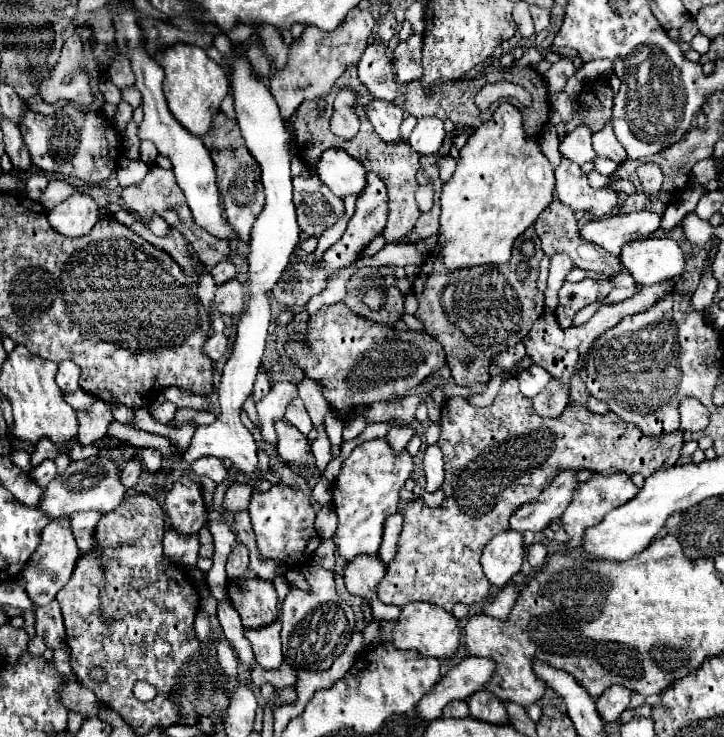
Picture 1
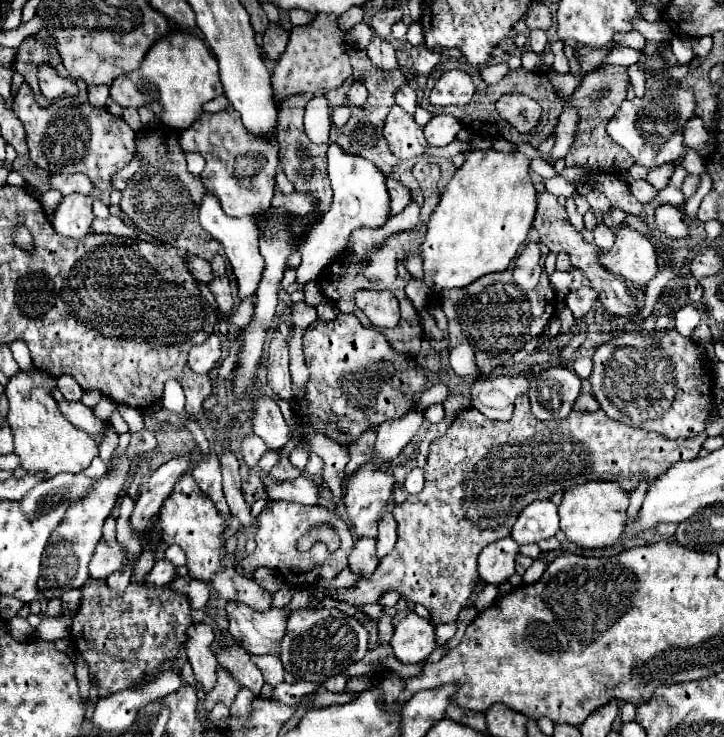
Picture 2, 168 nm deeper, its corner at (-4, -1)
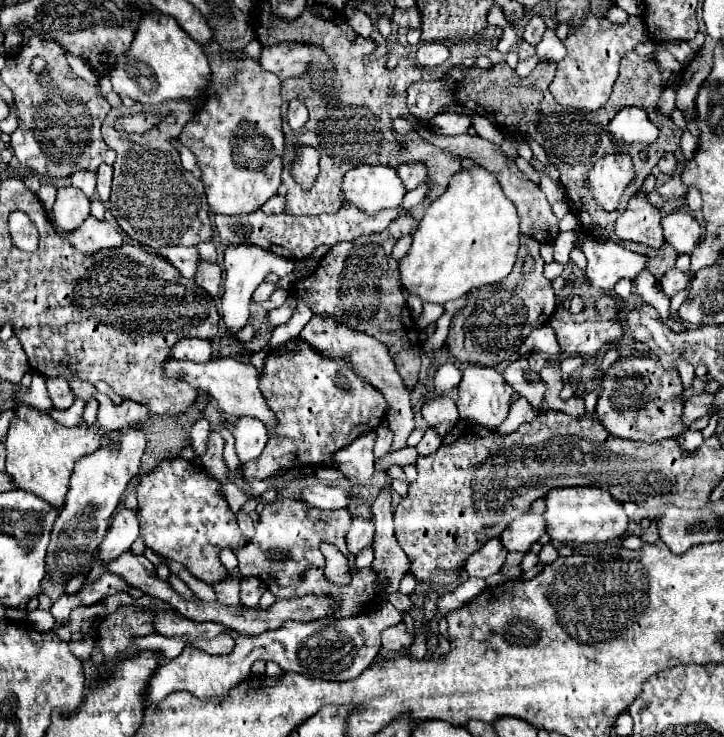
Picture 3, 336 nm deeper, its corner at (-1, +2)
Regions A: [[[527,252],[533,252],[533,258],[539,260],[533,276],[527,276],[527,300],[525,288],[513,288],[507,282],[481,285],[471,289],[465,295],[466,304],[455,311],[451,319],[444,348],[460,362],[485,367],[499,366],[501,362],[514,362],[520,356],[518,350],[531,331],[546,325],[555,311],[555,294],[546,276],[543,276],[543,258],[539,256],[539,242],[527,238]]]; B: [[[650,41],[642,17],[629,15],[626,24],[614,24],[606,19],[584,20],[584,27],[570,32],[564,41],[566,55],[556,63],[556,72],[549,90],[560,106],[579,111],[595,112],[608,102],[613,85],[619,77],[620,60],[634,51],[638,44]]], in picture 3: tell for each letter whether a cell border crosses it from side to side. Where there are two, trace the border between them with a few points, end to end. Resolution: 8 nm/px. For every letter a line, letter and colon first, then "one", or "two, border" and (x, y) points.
A: one
B: one

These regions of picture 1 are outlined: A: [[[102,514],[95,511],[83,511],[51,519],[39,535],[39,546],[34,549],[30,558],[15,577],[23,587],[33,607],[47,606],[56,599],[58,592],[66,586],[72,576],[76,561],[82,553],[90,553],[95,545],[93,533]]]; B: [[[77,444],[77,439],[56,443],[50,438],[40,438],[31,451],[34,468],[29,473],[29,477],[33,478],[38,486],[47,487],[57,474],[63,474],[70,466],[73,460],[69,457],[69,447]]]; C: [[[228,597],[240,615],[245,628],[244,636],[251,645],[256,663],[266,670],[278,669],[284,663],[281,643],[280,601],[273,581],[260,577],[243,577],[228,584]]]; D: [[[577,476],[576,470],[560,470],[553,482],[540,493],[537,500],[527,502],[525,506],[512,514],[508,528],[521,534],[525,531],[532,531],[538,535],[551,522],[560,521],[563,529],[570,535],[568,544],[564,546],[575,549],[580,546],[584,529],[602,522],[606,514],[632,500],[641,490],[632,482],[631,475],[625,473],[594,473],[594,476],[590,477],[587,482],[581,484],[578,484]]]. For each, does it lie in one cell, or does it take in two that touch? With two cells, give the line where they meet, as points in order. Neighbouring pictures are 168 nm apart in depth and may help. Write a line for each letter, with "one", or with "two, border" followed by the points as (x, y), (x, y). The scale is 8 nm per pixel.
A: two, border (60, 518), (64, 518), (68, 522), (75, 544), (82, 552)
B: two, border (68, 453), (59, 454), (54, 458), (46, 458), (34, 467)
C: two, border (278, 619), (268, 625), (254, 629), (245, 629)
D: two, border (579, 484), (561, 514), (560, 520)

